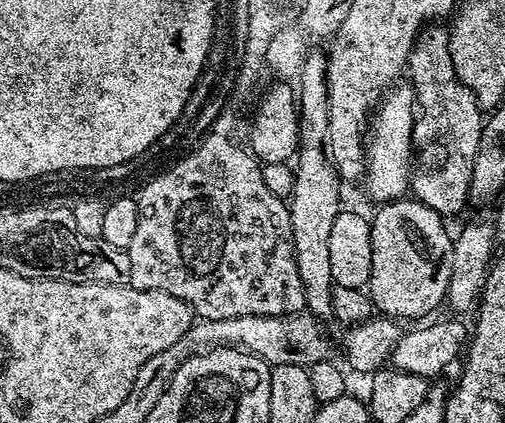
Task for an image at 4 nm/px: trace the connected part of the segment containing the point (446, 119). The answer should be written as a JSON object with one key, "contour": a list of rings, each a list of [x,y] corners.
{"contour":[[[445,27],[437,30],[436,40],[420,38],[415,41],[409,52],[406,70],[412,76],[410,85],[415,96],[411,121],[411,149],[415,168],[411,171],[410,190],[419,203],[428,205],[438,215],[449,218],[469,203],[472,169],[479,150],[484,114],[478,99],[470,88],[460,83],[455,73],[454,63],[449,56],[449,31]]]}

